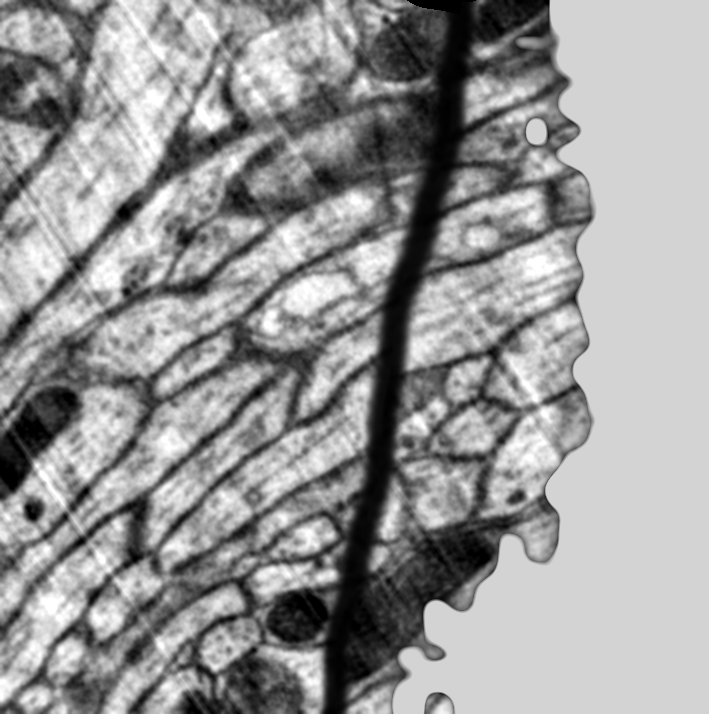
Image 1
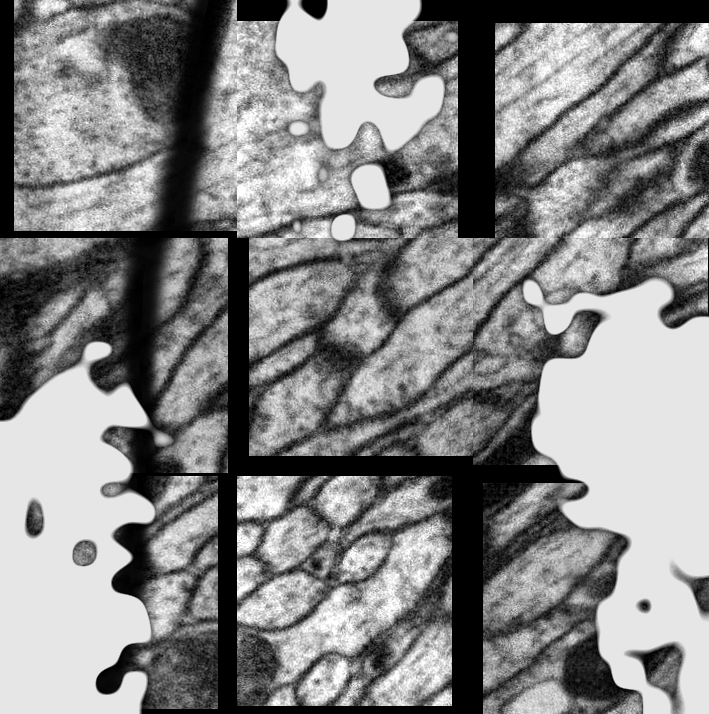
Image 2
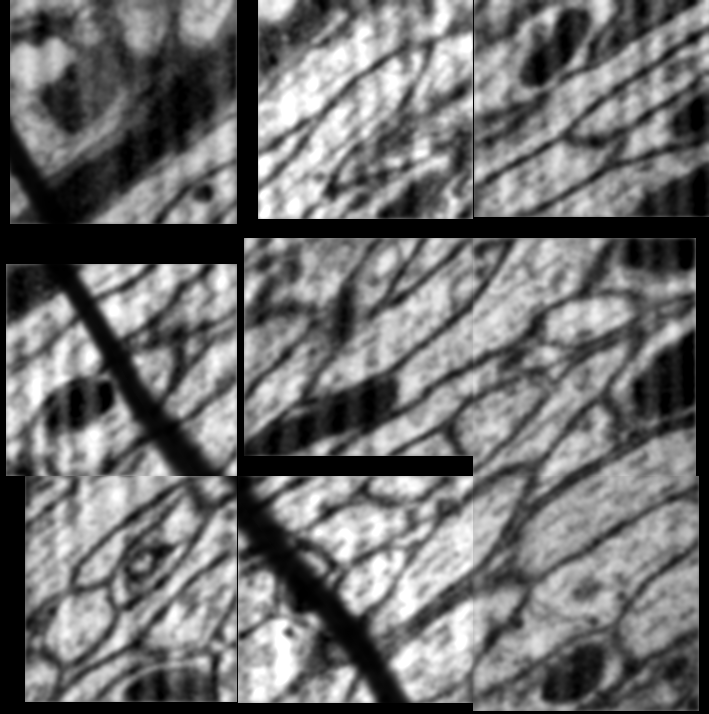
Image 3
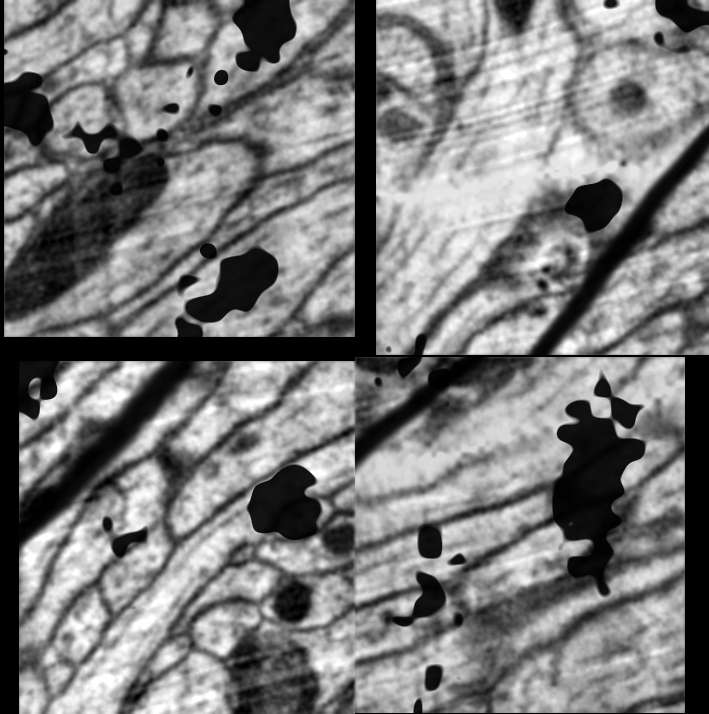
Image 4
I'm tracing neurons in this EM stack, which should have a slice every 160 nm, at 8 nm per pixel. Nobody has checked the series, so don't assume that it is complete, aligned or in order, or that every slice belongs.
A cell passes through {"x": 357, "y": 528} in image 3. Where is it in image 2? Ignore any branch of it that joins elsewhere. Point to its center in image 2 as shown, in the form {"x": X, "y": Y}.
{"x": 291, "y": 541}

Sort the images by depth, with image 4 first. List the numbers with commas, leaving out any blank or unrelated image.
4, 1, 3, 2

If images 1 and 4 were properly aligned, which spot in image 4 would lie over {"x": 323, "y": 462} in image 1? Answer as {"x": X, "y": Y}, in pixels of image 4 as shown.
{"x": 298, "y": 441}

